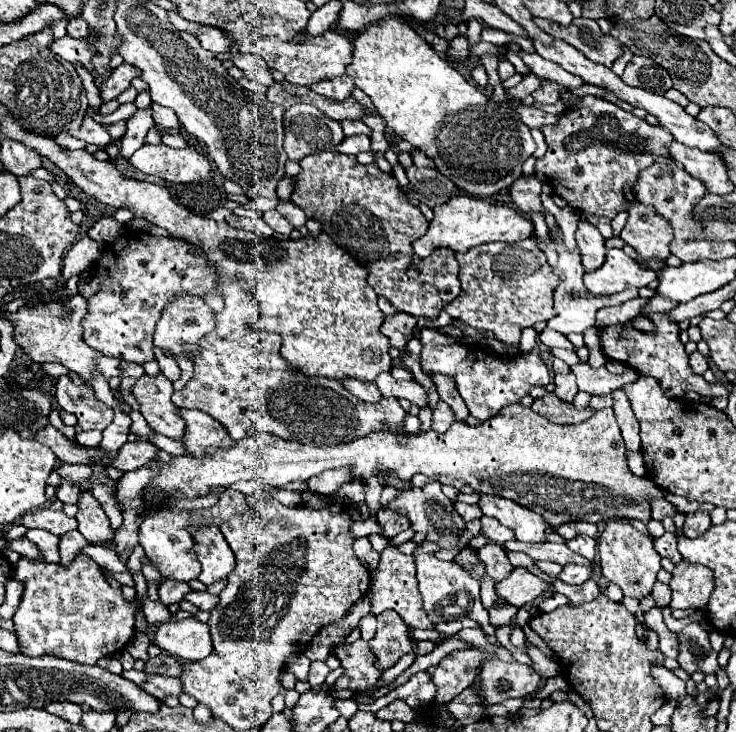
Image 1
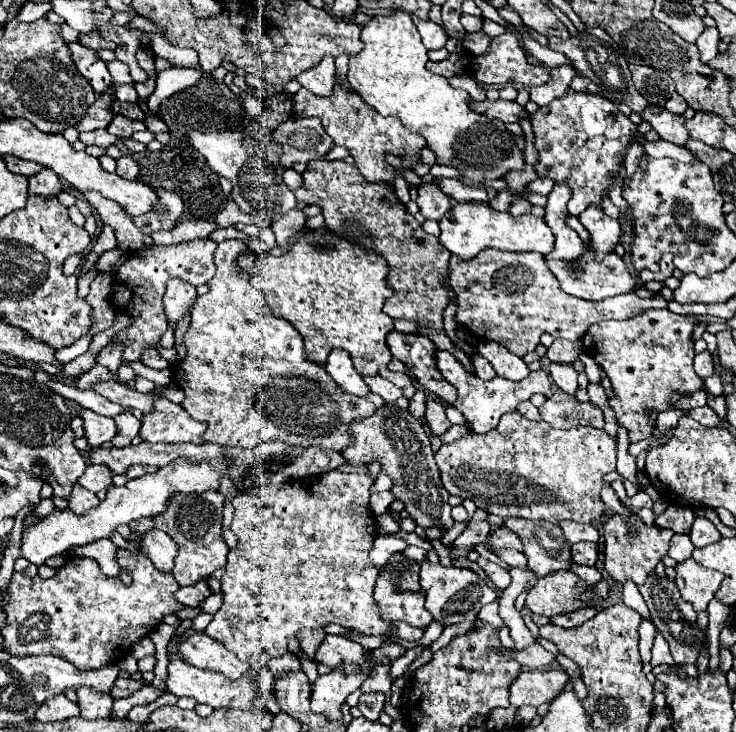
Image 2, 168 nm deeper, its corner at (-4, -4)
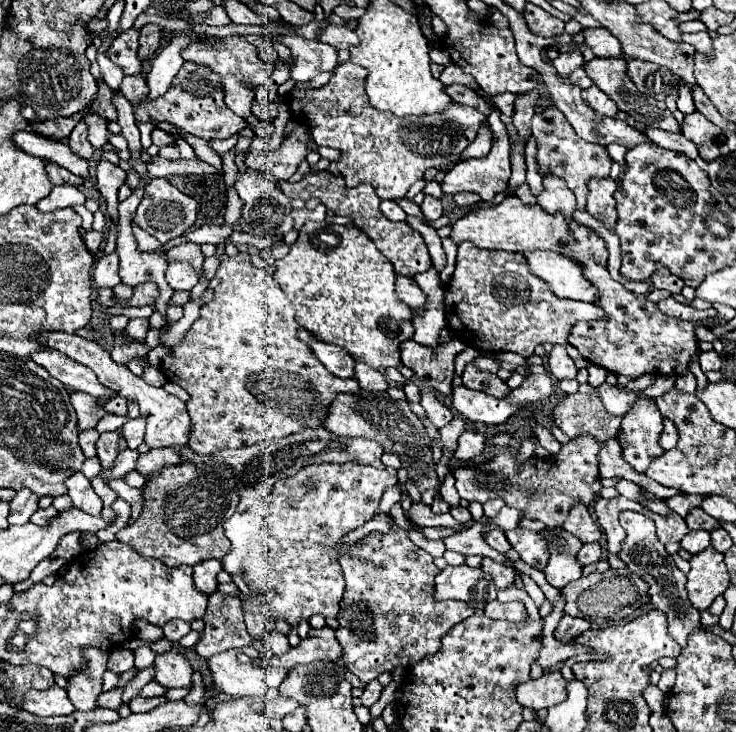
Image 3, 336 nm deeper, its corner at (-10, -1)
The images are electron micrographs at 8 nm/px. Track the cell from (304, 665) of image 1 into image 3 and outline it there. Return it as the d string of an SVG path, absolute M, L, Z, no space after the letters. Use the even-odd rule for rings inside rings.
M270 632L270 636L266 636L266 642L268 642L268 646L272 648L272 652L276 656L282 656L282 654L286 654L290 650L288 638L282 632Z

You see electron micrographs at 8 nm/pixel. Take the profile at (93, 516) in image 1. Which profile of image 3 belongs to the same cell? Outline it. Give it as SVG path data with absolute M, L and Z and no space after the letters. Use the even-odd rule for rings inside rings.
M76 472L74 476L70 476L66 480L66 488L68 488L68 496L72 498L72 504L76 508L82 508L88 514L100 514L102 500L94 492L90 480L82 472Z

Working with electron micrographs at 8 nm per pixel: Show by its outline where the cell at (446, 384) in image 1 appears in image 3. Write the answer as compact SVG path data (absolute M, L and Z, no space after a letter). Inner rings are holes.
M454 338L450 342L438 344L436 348L422 346L414 340L406 340L400 344L402 364L412 368L416 376L432 386L436 392L450 396L452 394L452 378L454 378L454 358L466 348L462 340Z

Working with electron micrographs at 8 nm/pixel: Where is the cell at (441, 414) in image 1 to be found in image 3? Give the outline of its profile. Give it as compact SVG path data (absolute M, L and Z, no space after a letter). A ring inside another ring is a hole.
M420 386L420 390L422 390L420 404L424 406L424 410L426 410L426 414L428 414L428 420L430 420L438 430L440 430L442 426L450 424L452 418L454 418L452 410L446 408L446 406L436 398L436 394L434 394L432 388L428 388L428 386Z

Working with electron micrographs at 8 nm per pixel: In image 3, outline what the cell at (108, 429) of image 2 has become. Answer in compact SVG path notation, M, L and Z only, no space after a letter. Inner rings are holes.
M116 430L100 434L96 450L98 450L98 458L100 458L100 462L102 462L104 468L112 466L116 454L118 454L118 442L120 442L120 434Z

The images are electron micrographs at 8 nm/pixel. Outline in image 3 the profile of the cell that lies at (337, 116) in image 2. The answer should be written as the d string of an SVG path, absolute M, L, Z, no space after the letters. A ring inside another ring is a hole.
M342 62L342 64L338 64L336 68L334 68L334 72L332 72L332 78L330 78L330 82L328 84L324 84L322 88L310 88L310 90L290 90L288 92L288 96L286 96L286 102L288 102L288 106L290 106L290 114L292 114L292 120L294 122L298 122L298 124L304 124L310 132L312 132L312 138L314 138L314 142L318 144L318 146L330 146L330 148L336 148L336 150L340 150L342 152L342 158L338 160L338 162L332 162L330 164L330 172L334 172L334 174L342 174L344 178L346 178L346 184L350 184L350 186L356 186L356 184L360 184L360 182L364 182L364 184L372 184L374 188L376 188L376 192L378 192L378 196L382 198L382 200L394 200L394 198L404 198L406 196L406 192L408 192L408 188L416 182L416 180L422 180L422 176L424 176L424 172L426 172L426 168L438 168L438 170L446 170L446 166L450 164L450 162L454 162L454 160L458 160L458 156L460 156L460 152L476 138L476 132L478 132L478 128L480 128L480 122L484 122L486 120L486 116L484 114L480 114L480 112L476 112L474 108L470 108L470 106L462 106L462 104L452 104L446 112L440 112L438 116L410 116L410 118L398 118L398 116L394 116L392 112L378 112L376 108L370 108L370 102L366 100L366 92L364 92L364 88L362 88L362 80L366 78L366 70L362 68L362 66L356 66L354 62Z

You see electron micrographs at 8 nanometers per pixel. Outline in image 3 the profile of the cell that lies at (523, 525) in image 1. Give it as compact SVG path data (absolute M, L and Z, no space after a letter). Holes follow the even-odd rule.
M554 528L540 530L540 536L548 542L548 564L544 568L546 580L554 588L564 588L568 582L582 576L582 566L578 564L578 550L582 548L582 542L568 534L566 530L558 528L558 534Z

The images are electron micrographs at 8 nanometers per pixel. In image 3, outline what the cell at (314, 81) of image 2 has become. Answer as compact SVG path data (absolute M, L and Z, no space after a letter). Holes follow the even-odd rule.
M276 36L274 40L290 46L292 56L296 58L292 68L292 80L296 82L310 82L322 72L332 72L338 64L338 52L336 48L330 48L330 44L300 36Z

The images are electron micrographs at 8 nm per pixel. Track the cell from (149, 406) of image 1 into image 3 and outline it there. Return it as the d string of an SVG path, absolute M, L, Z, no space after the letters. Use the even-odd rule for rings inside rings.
M58 350L34 352L34 356L30 356L30 358L36 364L42 364L50 372L50 376L58 378L70 390L80 390L90 396L118 396L118 392L112 388L106 388L94 376L94 372L90 372L90 368L82 366L80 362L72 360L70 356L66 356Z

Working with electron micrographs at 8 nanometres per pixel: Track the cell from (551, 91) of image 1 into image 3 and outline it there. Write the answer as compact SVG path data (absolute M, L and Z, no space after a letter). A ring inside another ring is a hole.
M568 50L568 52L560 54L552 62L552 66L558 70L558 76L560 78L568 78L576 68L582 66L582 62L584 62L584 58L582 58L582 52L580 50Z

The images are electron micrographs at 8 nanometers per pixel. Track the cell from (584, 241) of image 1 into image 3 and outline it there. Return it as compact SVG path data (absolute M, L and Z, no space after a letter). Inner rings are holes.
M594 178L594 180L590 180L590 194L588 194L586 210L598 222L602 222L608 230L612 230L618 222L614 192L616 192L616 182L612 178L602 178L602 180Z

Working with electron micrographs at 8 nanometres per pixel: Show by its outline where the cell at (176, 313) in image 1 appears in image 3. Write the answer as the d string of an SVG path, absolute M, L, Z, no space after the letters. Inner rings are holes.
M174 262L166 270L166 280L174 290L192 290L198 284L198 274L186 262Z

